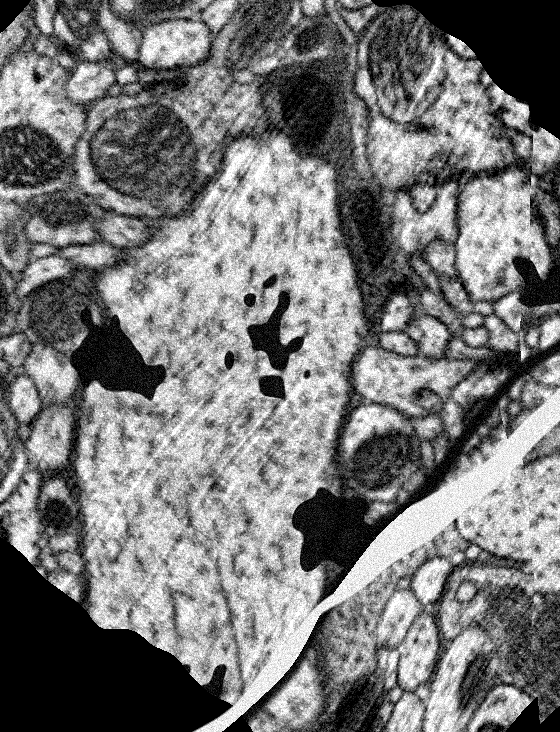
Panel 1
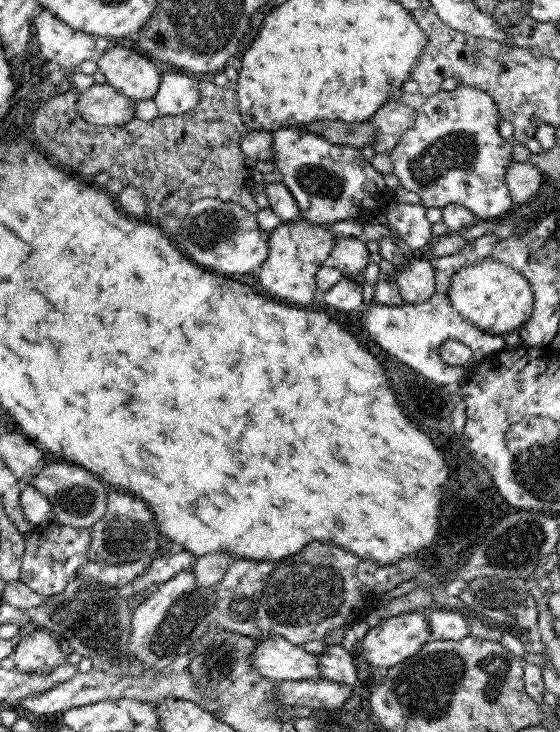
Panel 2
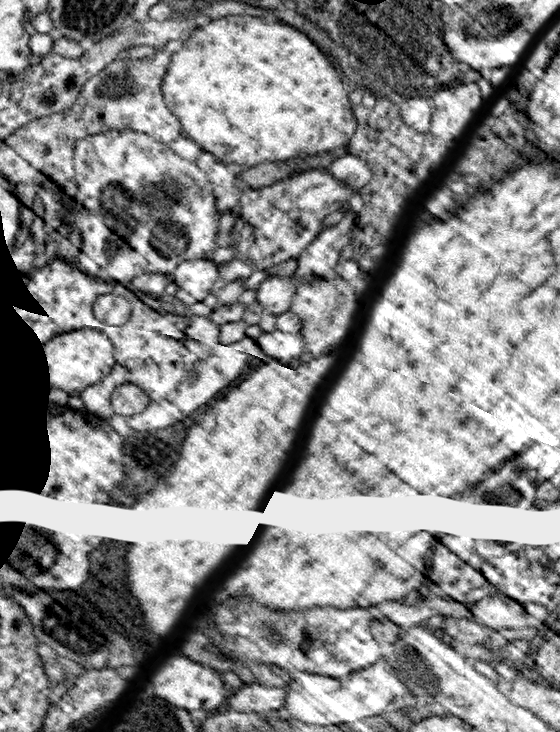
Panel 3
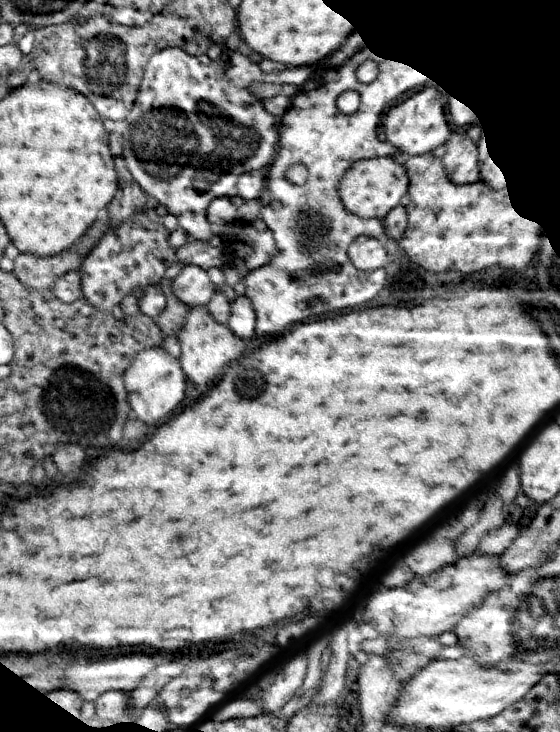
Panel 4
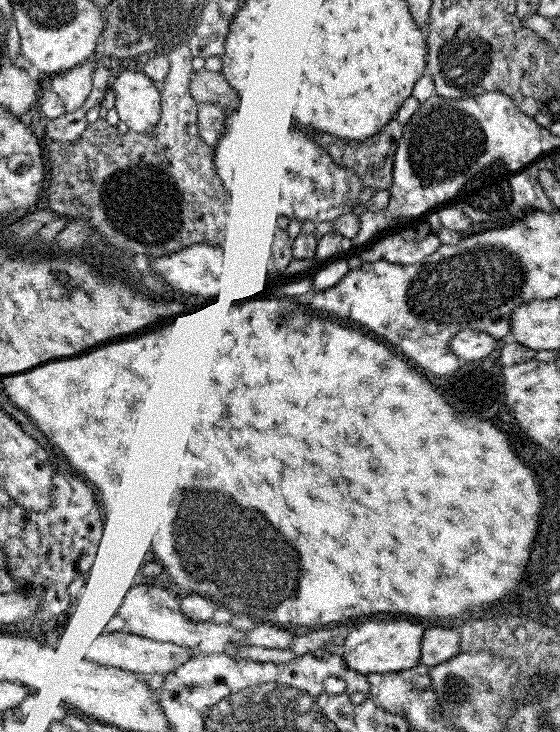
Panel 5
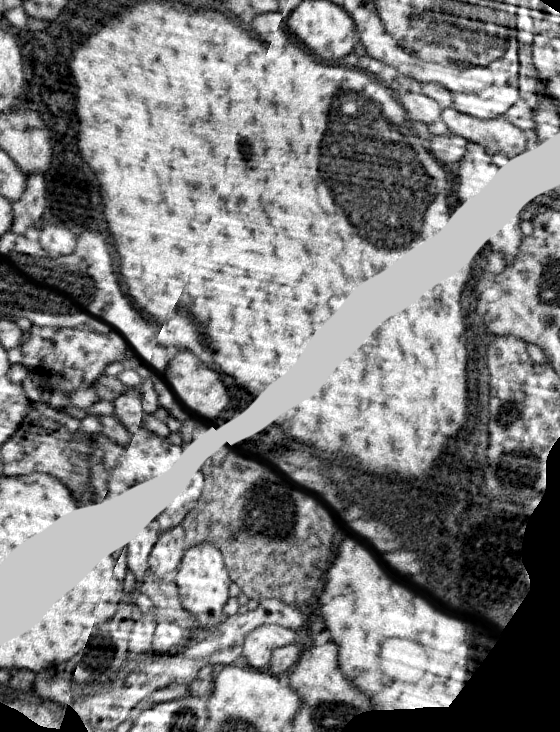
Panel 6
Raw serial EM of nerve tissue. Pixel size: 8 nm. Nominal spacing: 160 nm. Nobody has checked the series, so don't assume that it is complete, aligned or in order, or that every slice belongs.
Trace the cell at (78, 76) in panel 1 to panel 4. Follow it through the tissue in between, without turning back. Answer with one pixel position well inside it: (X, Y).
(434, 604)

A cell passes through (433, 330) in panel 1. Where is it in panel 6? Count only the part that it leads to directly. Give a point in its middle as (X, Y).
(129, 407)

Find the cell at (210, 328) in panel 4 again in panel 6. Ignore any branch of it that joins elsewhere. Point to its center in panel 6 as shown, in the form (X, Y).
(196, 390)

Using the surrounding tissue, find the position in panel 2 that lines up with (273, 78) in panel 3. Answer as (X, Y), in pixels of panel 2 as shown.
(309, 40)

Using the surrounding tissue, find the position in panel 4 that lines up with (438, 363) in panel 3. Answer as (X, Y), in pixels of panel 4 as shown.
(209, 516)

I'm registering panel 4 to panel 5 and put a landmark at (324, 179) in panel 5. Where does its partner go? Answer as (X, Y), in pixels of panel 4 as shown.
(121, 259)

